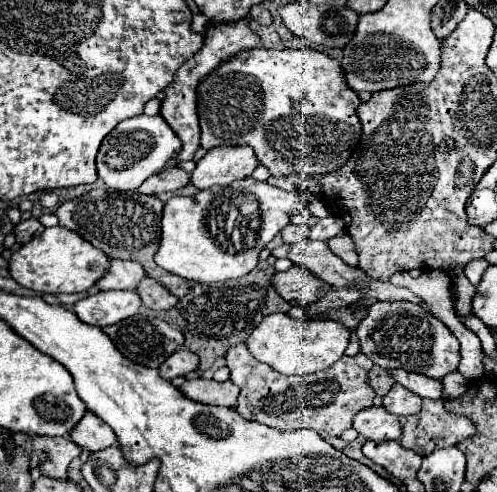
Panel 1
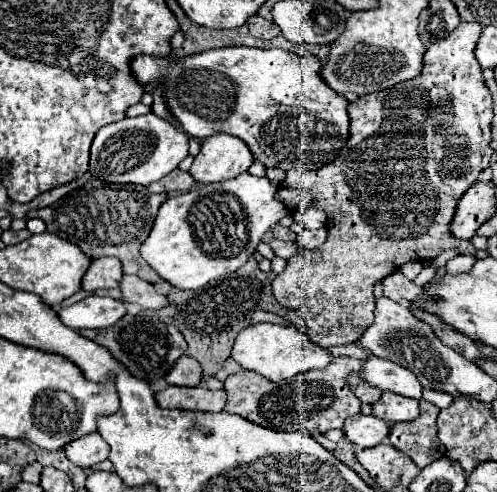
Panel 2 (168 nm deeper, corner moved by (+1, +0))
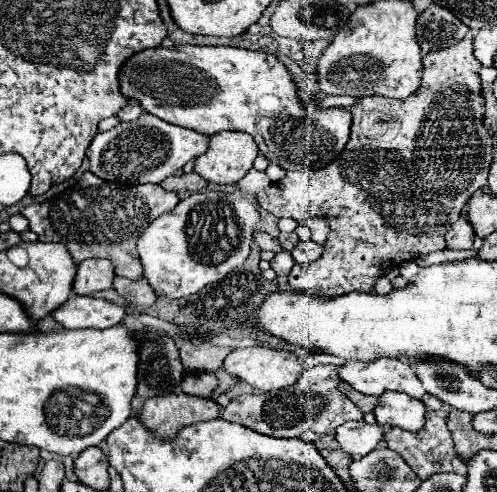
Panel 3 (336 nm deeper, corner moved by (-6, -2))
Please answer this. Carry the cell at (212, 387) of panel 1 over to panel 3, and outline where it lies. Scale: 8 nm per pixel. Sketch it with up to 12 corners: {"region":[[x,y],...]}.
{"region":[[184,392],[144,400],[136,416],[156,438],[218,418],[214,400]]}

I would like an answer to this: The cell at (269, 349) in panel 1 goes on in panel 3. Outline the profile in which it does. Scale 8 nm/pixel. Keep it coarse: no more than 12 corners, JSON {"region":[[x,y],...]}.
{"region":[[232,350],[222,368],[262,392],[304,374],[294,354]]}

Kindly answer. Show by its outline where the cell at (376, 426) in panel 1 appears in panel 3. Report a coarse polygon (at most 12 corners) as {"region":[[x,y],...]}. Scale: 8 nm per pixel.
{"region":[[346,422],[336,442],[352,458],[382,440],[380,424]]}

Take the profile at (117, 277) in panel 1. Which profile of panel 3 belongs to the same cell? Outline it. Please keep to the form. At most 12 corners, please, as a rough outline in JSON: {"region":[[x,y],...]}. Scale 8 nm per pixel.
{"region":[[104,258],[78,264],[72,290],[92,294],[112,288],[114,268]]}

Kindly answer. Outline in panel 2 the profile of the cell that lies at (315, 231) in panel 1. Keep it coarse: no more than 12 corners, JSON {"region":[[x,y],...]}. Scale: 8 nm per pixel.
{"region":[[327,228],[303,230],[299,248],[313,250],[327,240]]}

